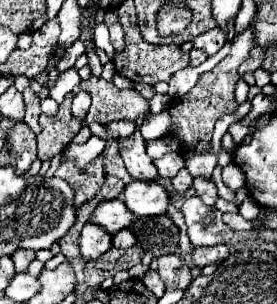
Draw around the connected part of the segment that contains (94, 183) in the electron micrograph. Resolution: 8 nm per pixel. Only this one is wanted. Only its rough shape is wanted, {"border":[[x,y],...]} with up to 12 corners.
{"border":[[99,155],[82,170],[63,163],[55,175],[75,189],[74,205],[95,197],[105,175]]}

